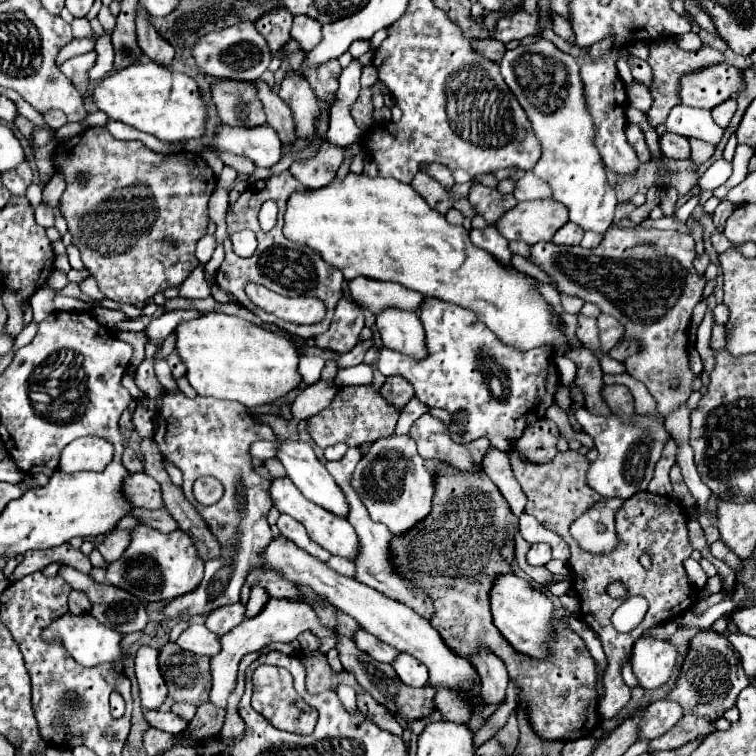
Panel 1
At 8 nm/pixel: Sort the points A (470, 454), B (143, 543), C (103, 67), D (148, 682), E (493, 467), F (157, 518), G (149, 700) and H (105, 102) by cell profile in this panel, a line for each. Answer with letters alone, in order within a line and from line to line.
A
B
C
D G
E
F
H

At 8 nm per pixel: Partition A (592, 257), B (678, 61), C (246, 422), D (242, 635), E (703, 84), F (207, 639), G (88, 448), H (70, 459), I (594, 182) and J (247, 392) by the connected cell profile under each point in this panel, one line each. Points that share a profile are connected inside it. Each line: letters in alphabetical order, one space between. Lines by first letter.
A
B
C
D
E
F
G H
I
J

